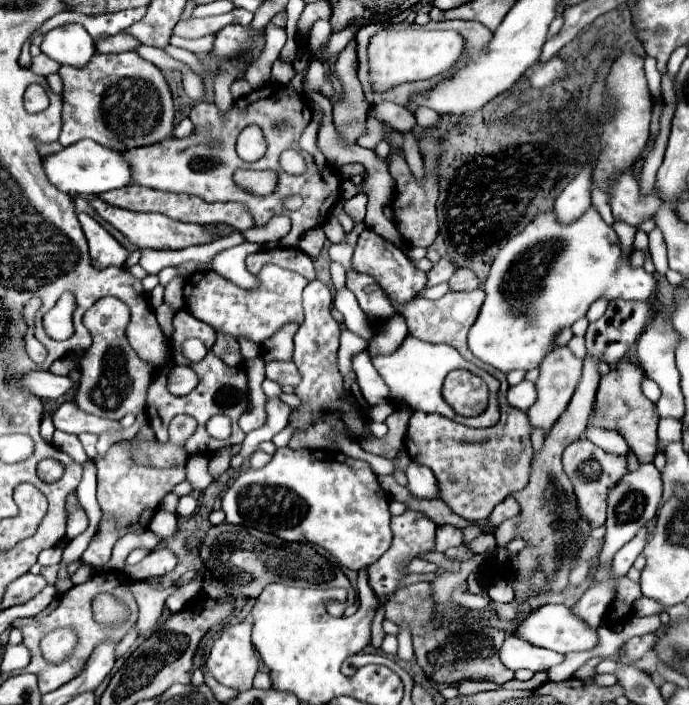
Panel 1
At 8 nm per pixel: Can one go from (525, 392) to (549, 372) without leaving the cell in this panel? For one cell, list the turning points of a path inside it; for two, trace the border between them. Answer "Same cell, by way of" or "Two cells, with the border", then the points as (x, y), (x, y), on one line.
Two cells, with the border (528, 412), (529, 406), (532, 406), (533, 402), (537, 399), (537, 389), (535, 383)

